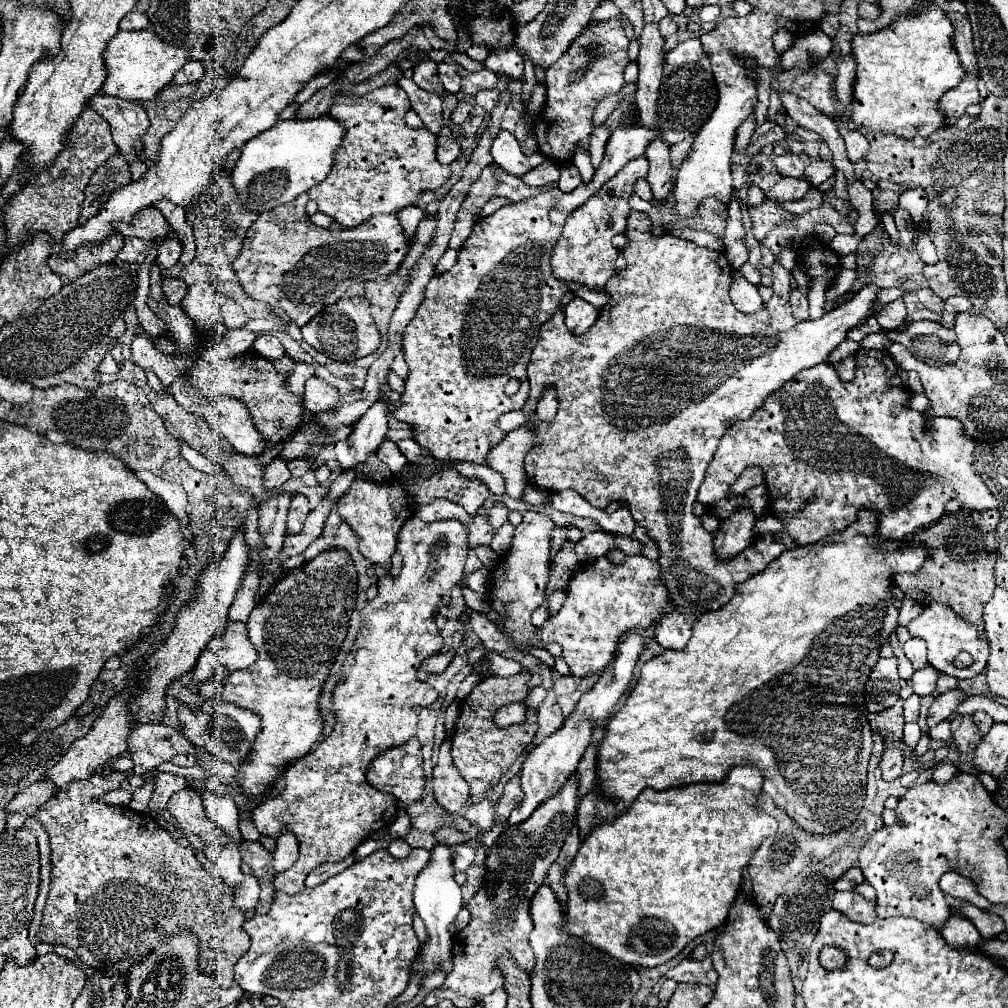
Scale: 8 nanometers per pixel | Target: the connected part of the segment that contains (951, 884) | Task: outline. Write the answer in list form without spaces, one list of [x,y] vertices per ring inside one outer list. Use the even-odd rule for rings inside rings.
[[[957,872],[943,874],[939,880],[939,886],[941,886],[943,894],[959,898],[959,900],[967,900],[967,902],[975,904],[977,908],[989,908],[991,906],[991,902],[977,892],[975,882],[967,876],[959,876]]]

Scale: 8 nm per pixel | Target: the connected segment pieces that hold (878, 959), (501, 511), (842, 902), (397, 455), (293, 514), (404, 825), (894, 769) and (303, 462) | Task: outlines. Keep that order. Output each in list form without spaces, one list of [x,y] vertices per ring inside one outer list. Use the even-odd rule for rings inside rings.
[[[880,951],[873,953],[869,958],[869,964],[875,968],[883,968],[893,960],[893,953],[891,951]]]
[[[495,504],[487,510],[487,518],[489,518],[489,524],[497,530],[501,528],[503,524],[507,524],[507,514],[509,514],[509,508],[505,504]]]
[[[835,892],[833,898],[833,908],[845,914],[853,922],[861,924],[871,924],[875,922],[875,904],[859,896],[857,892]]]
[[[383,440],[381,442],[381,446],[379,446],[379,458],[389,466],[389,470],[391,472],[395,472],[395,474],[399,474],[401,470],[403,470],[403,466],[407,464],[407,458],[403,456],[403,452],[399,450],[399,446],[395,444],[395,442],[391,442],[391,440]]]
[[[295,494],[291,498],[291,506],[289,506],[289,518],[287,518],[287,532],[289,534],[297,534],[301,532],[305,520],[307,520],[307,514],[311,512],[309,508],[309,500],[303,496],[303,494]]]
[[[401,808],[399,814],[397,814],[397,820],[391,824],[389,832],[391,832],[391,836],[405,836],[409,830],[411,830],[411,818],[409,818],[409,814]]]
[[[887,748],[883,752],[883,758],[879,762],[879,768],[883,772],[883,780],[895,780],[897,776],[901,776],[901,766],[903,766],[903,756],[901,750],[897,748]]]
[[[295,459],[288,463],[288,468],[292,476],[300,477],[304,475],[311,467],[309,459]]]

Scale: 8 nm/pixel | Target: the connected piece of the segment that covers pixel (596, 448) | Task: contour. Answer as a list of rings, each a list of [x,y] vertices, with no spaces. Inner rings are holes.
[[[637,210],[629,214],[625,236],[629,238],[623,250],[627,268],[605,286],[611,298],[601,308],[597,322],[585,334],[577,336],[565,328],[565,308],[561,306],[541,326],[537,346],[527,366],[531,384],[529,398],[523,410],[501,416],[497,426],[509,432],[525,424],[525,420],[535,414],[537,400],[545,386],[553,384],[557,388],[559,410],[551,424],[535,420],[535,446],[525,456],[529,482],[547,492],[575,490],[601,510],[611,502],[625,500],[635,522],[649,532],[661,550],[661,580],[669,590],[669,598],[685,610],[717,610],[731,600],[735,584],[747,580],[753,572],[761,572],[785,550],[783,544],[775,542],[773,532],[769,532],[757,536],[755,544],[733,560],[715,560],[713,534],[693,516],[691,506],[717,442],[727,426],[753,416],[765,398],[783,388],[795,374],[825,362],[829,352],[845,340],[847,330],[871,314],[877,286],[869,284],[861,288],[857,296],[825,312],[819,320],[805,320],[793,330],[779,332],[771,328],[765,308],[755,314],[741,314],[735,310],[729,296],[733,268],[729,268],[723,250],[711,250],[673,234],[653,236],[649,218]]]

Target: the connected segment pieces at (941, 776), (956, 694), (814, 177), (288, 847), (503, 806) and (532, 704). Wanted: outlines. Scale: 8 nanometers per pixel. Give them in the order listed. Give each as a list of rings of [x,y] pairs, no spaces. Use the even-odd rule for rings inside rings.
[[[943,762],[943,764],[939,764],[939,766],[935,768],[933,780],[937,780],[937,782],[947,782],[947,780],[953,778],[955,774],[959,774],[957,766],[953,766],[953,764],[949,764],[949,762]]]
[[[951,688],[951,690],[939,694],[939,696],[933,700],[931,710],[929,710],[929,718],[927,718],[929,728],[933,728],[933,726],[939,724],[941,720],[949,718],[965,700],[967,700],[967,692],[961,690],[961,688]]]
[[[815,160],[815,162],[809,162],[807,168],[805,168],[805,178],[807,178],[813,186],[823,184],[823,182],[829,180],[833,174],[835,174],[835,168],[833,168],[833,162],[829,162],[829,160]]]
[[[287,828],[281,830],[281,836],[275,838],[277,844],[275,844],[275,850],[271,852],[273,854],[273,868],[275,872],[283,872],[287,868],[291,868],[299,856],[299,848],[297,848],[297,840],[293,838],[293,834],[287,832]]]
[[[513,776],[513,778],[505,784],[503,794],[501,794],[499,802],[497,802],[497,816],[495,816],[495,822],[505,820],[505,818],[511,814],[511,810],[513,810],[517,804],[521,804],[521,800],[523,800],[521,780],[519,780],[519,776]]]
[[[543,686],[531,688],[529,694],[527,694],[527,700],[521,702],[521,708],[523,708],[525,712],[527,712],[527,708],[539,708],[541,702],[543,702],[543,698],[545,698],[545,694],[547,694],[547,692],[543,692]]]

